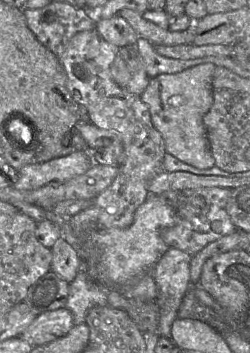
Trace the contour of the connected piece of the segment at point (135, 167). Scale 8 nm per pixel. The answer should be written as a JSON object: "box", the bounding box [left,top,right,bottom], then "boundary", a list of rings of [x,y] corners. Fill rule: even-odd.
{"box":[60,29,166,228],"boundary":[[[92,29],[73,36],[60,57],[67,77],[67,88],[73,99],[87,109],[91,123],[99,128],[116,132],[123,144],[124,160],[118,166],[117,176],[111,185],[94,199],[93,205],[98,208],[98,225],[102,228],[127,228],[132,224],[135,211],[149,196],[148,184],[150,180],[164,171],[164,155],[166,153],[162,136],[152,124],[148,106],[138,95],[120,88],[112,78],[111,64],[118,50],[119,47],[105,41],[96,29]]]}

